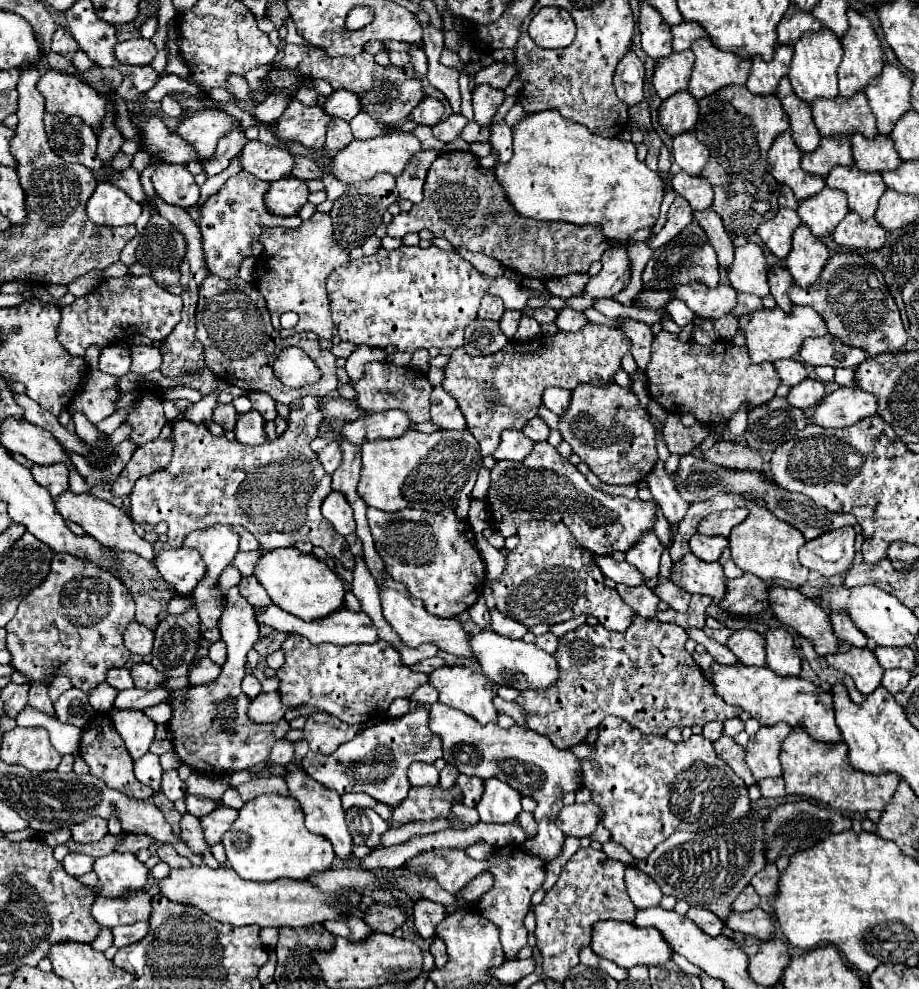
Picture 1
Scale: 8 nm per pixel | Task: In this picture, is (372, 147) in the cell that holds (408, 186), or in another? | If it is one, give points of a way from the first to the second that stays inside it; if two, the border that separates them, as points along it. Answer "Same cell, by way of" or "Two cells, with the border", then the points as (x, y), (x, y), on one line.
Two cells, with the border (396, 177), (400, 176), (403, 173), (403, 170), (405, 169), (405, 166), (408, 165), (409, 160), (422, 149)

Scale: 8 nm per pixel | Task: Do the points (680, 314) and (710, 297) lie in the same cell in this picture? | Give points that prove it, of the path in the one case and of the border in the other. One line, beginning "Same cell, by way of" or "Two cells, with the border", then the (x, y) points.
Two cells, with the border (670, 299), (679, 299), (680, 301), (685, 302), (685, 304), (691, 310), (693, 310), (696, 316)

